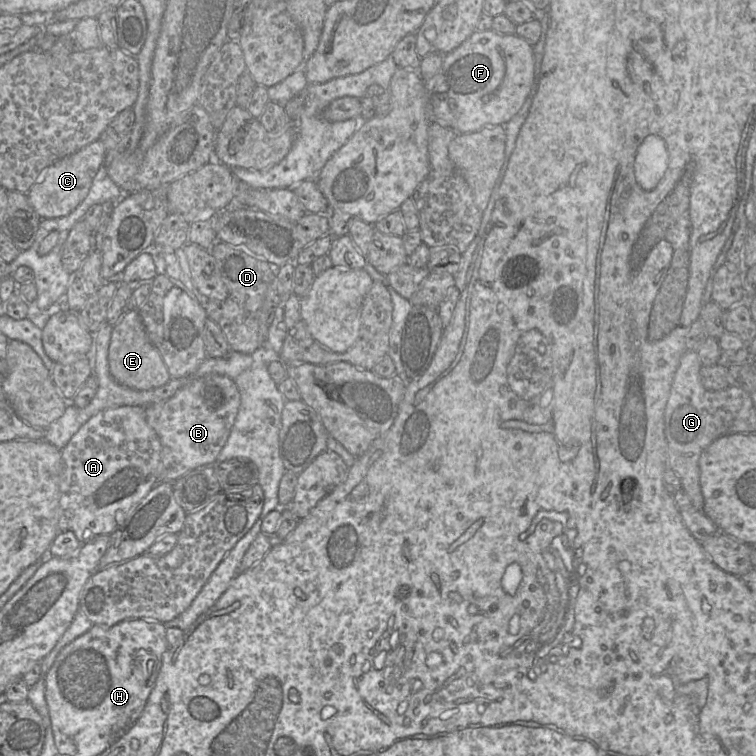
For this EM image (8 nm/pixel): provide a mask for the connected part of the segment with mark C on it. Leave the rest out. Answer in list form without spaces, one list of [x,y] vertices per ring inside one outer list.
[[[97,140],[74,154],[66,156],[49,166],[26,193],[29,203],[41,219],[54,219],[69,215],[87,197],[94,177],[104,165],[106,149]]]

